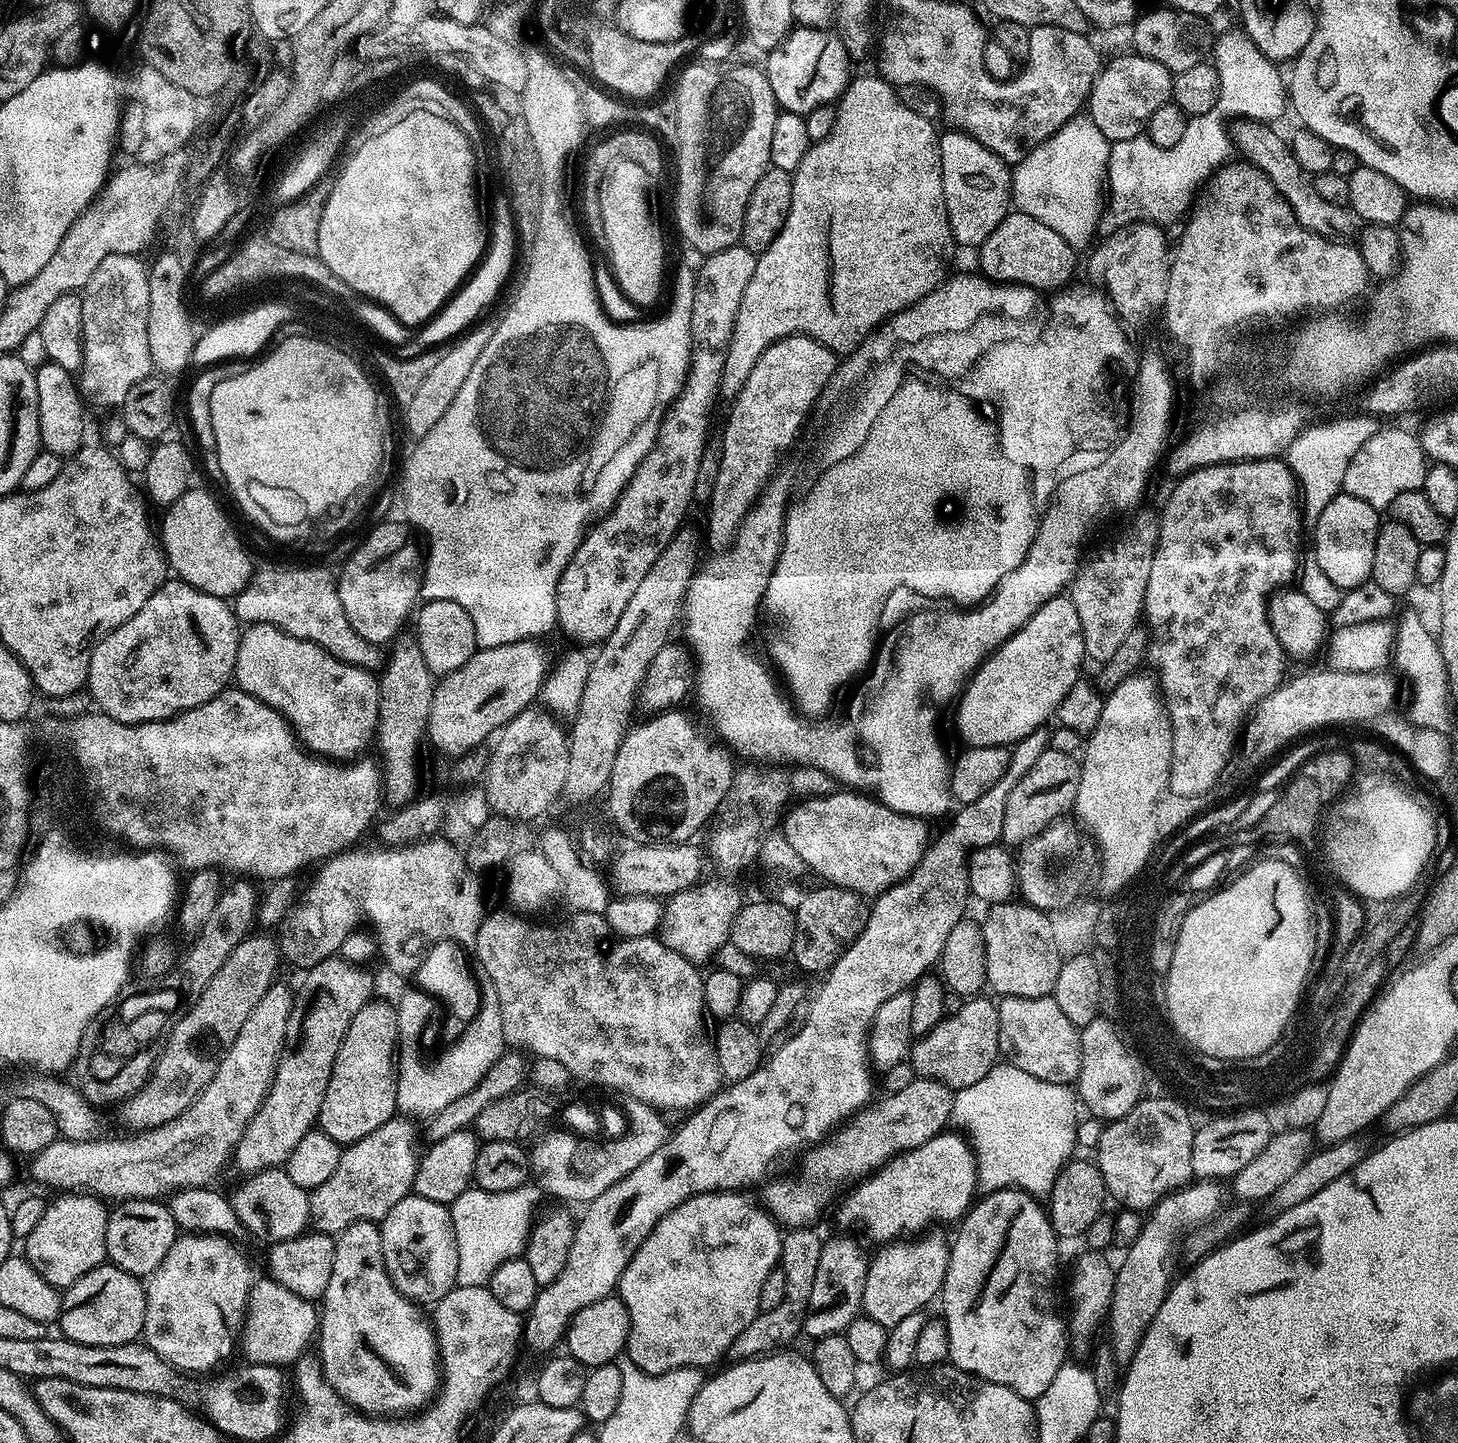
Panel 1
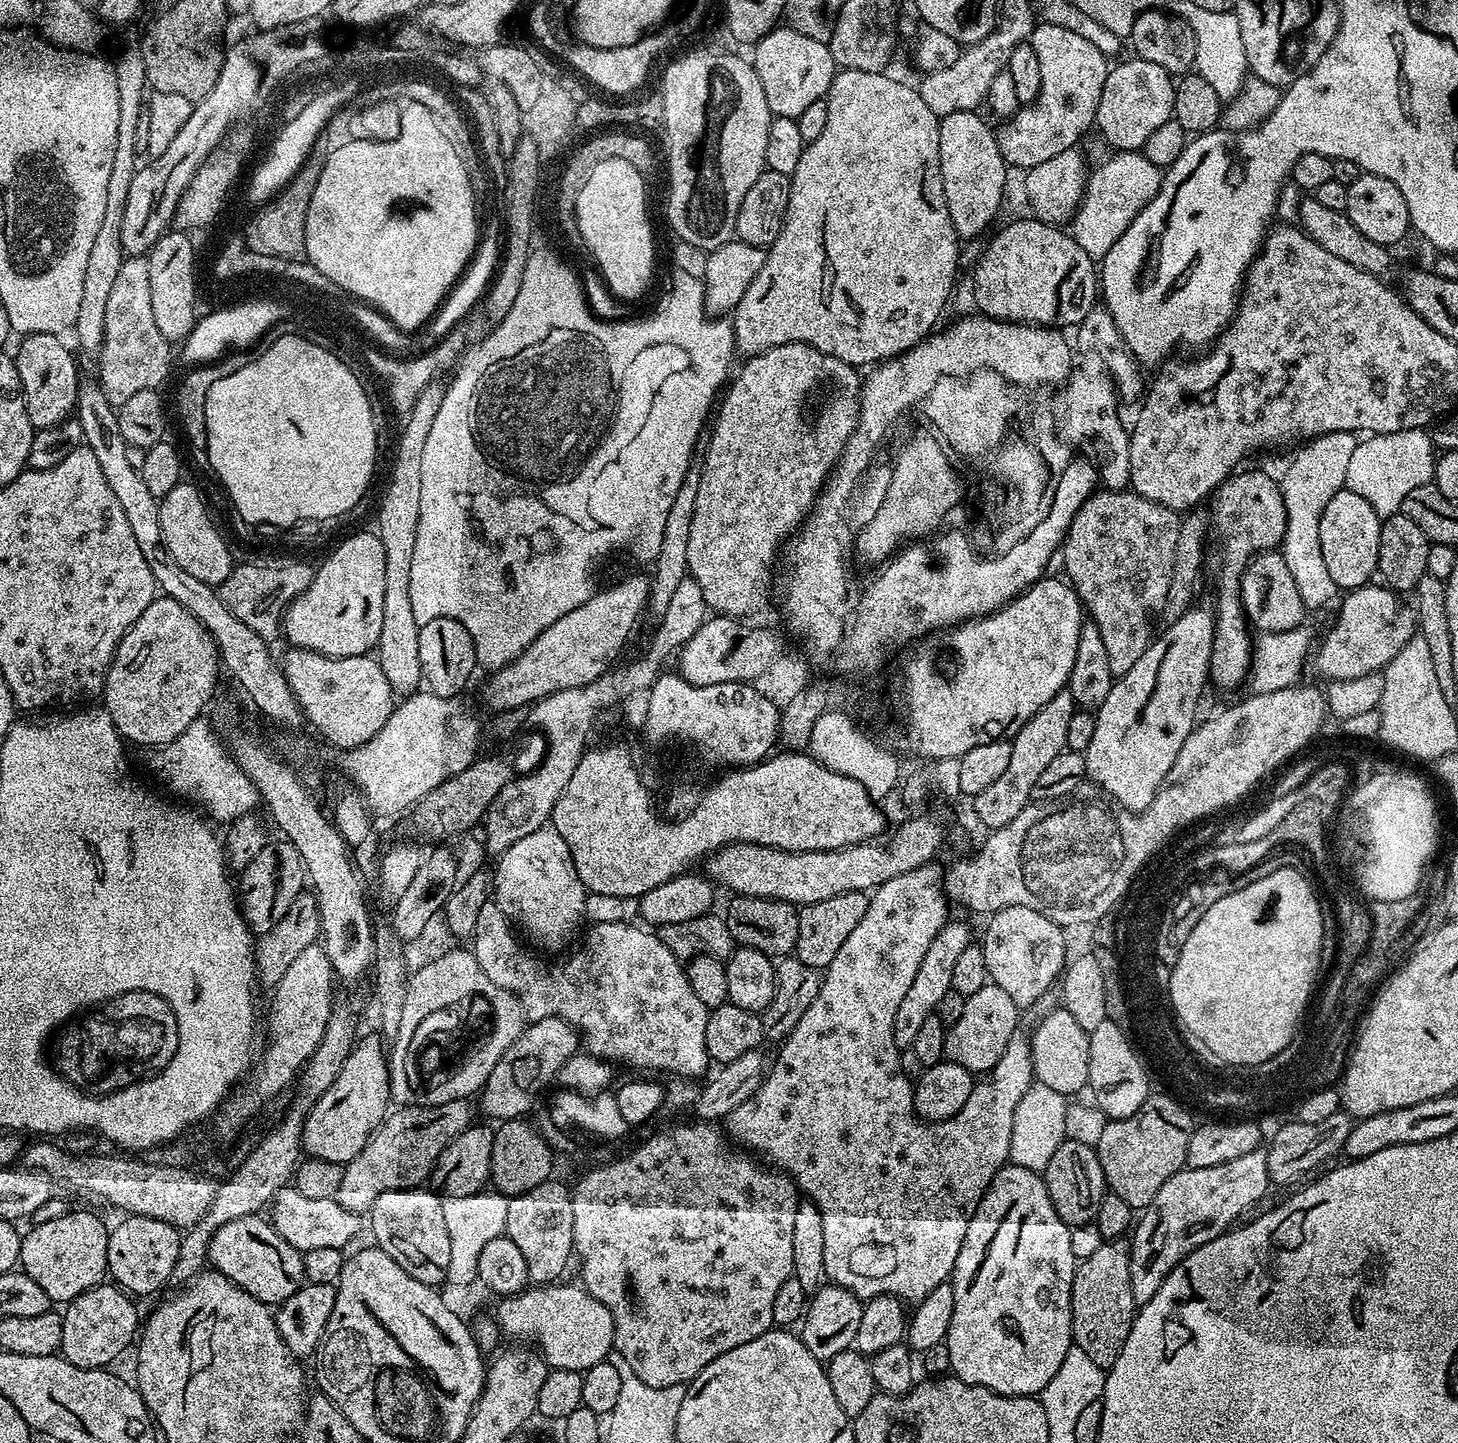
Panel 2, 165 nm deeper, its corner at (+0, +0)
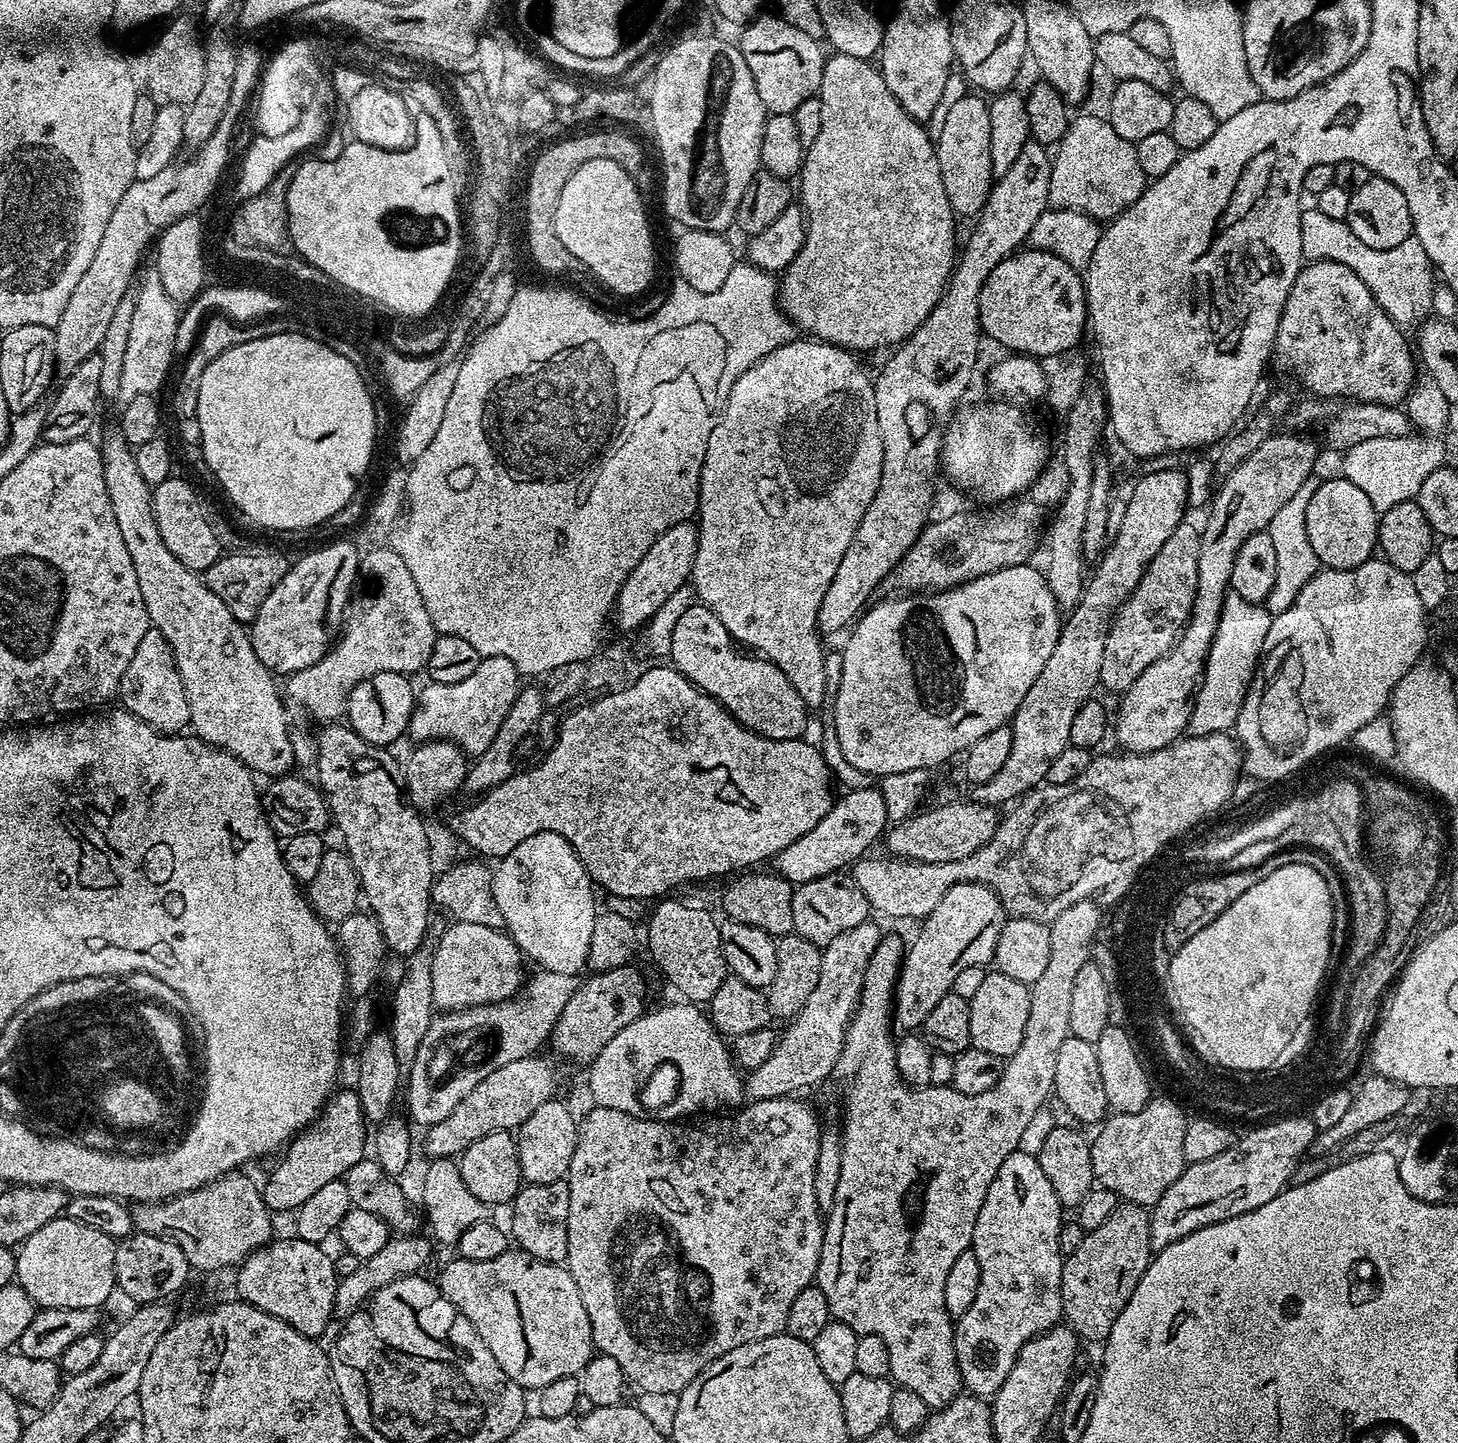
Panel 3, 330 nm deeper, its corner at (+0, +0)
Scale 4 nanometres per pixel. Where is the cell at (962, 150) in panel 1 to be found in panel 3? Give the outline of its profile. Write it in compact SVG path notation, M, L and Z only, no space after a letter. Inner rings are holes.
M967 94L958 98L947 111L946 122L943 123L941 134L934 143L938 166L942 174L942 186L946 190L946 198L950 202L952 211L960 218L979 216L981 210L986 206L986 198L994 183L992 163L990 162L990 110L988 109L988 100L980 94Z

